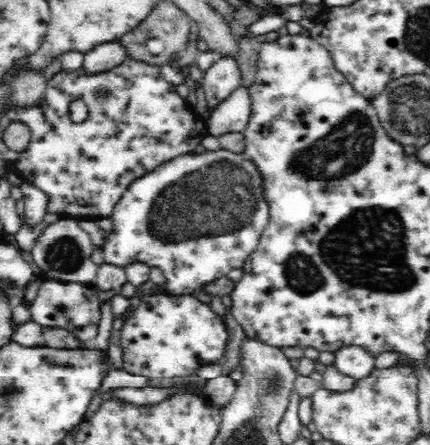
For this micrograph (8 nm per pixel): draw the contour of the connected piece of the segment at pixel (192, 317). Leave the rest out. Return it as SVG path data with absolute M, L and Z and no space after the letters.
M145 294L140 304L125 316L120 330L123 370L146 378L195 376L206 365L220 364L225 356L229 333L220 313L198 294Z

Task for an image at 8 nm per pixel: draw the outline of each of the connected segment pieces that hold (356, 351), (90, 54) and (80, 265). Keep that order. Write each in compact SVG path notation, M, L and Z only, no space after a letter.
M350 346L334 353L334 362L331 366L343 376L361 379L370 376L373 372L375 360L374 356L366 353L364 349Z
M119 41L104 42L84 53L81 69L86 74L100 74L122 64L126 57L124 47Z
M62 217L53 224L48 224L41 230L31 250L32 260L45 279L67 282L88 282L96 278L99 265L92 262L92 254L96 246L88 232L84 232L77 218Z

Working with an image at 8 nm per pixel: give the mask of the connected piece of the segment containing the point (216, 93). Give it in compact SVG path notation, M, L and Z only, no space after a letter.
M232 55L216 57L212 66L205 70L202 91L208 107L220 104L241 85L240 65Z

